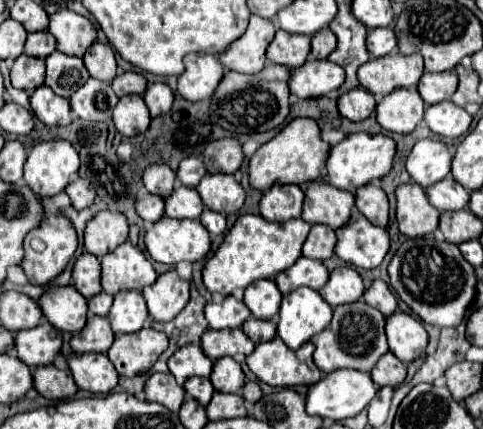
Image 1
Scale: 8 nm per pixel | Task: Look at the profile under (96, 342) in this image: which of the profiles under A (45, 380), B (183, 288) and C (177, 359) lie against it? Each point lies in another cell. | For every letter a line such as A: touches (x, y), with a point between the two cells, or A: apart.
A: apart
B: apart
C: apart

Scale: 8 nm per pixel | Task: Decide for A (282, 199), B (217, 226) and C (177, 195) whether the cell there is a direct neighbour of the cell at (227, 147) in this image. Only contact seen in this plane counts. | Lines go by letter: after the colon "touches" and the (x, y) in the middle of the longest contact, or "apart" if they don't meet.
A: apart
B: apart
C: apart

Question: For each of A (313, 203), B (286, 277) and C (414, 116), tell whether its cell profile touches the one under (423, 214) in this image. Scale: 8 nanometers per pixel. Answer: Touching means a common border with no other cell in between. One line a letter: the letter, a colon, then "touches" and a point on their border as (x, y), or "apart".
A: apart
B: apart
C: apart

